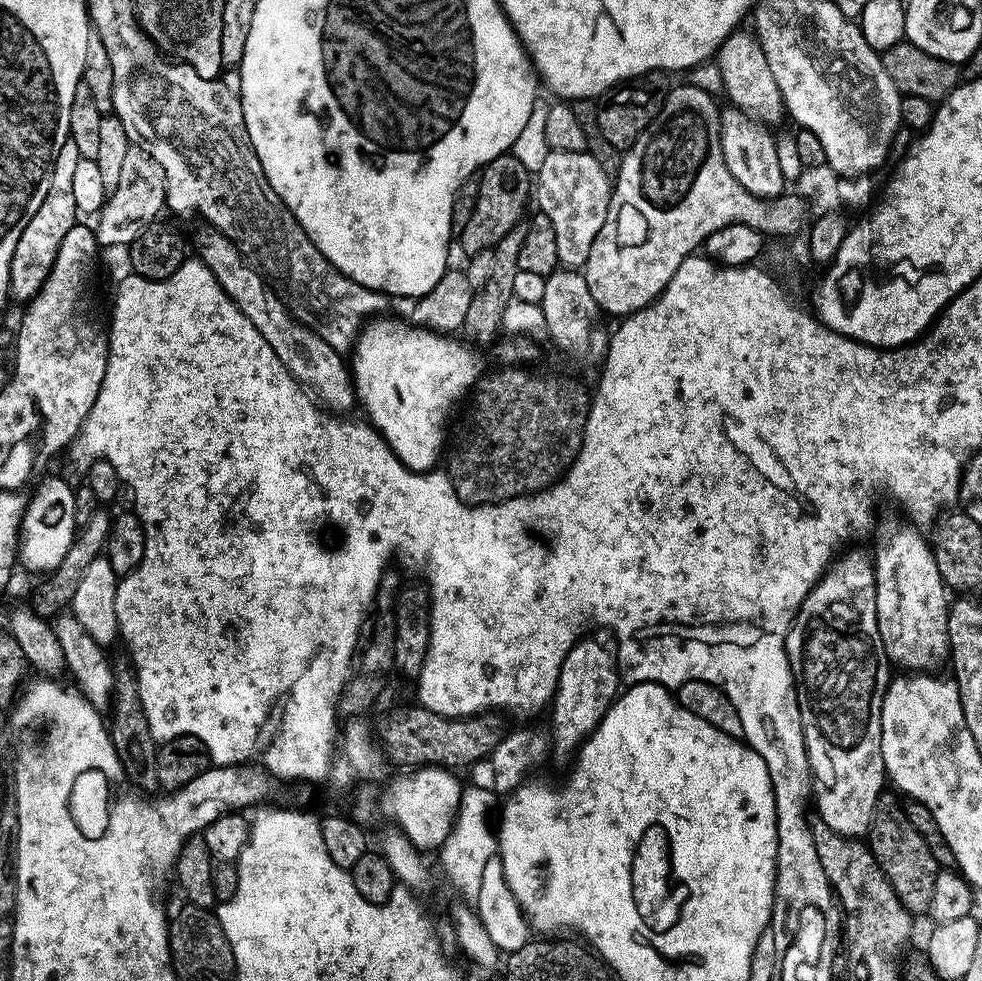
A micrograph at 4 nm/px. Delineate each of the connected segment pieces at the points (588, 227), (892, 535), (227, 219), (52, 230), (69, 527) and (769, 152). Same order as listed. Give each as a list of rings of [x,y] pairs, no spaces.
[[[549,151],[546,162],[534,176],[534,204],[550,218],[554,226],[554,238],[558,238],[558,258],[561,265],[573,270],[583,269],[590,258],[590,246],[606,222],[606,210],[610,206],[613,181],[604,168],[591,156],[591,151]]]
[[[900,520],[879,521],[880,549],[874,552],[876,621],[884,653],[897,669],[931,673],[945,667],[948,651],[950,589],[938,574],[931,543],[919,527]]]
[[[173,62],[170,66],[166,66],[166,68],[152,68],[152,70],[150,70],[150,76],[144,74],[144,80],[132,80],[130,84],[114,86],[112,112],[120,119],[122,126],[126,126],[126,134],[128,135],[129,141],[135,142],[139,147],[143,148],[150,158],[154,158],[156,165],[164,171],[167,211],[169,213],[171,211],[177,212],[180,216],[188,216],[191,212],[197,212],[197,214],[205,220],[203,222],[205,225],[215,228],[216,231],[221,232],[227,240],[231,240],[232,243],[239,248],[240,252],[279,289],[282,293],[284,303],[288,305],[288,311],[296,317],[299,323],[306,325],[310,330],[314,330],[327,344],[334,346],[336,352],[341,354],[351,353],[364,325],[383,313],[380,311],[382,311],[387,304],[390,304],[389,297],[385,296],[383,292],[370,290],[366,286],[354,282],[354,278],[342,274],[342,270],[338,270],[332,265],[332,263],[320,253],[318,246],[314,246],[314,242],[310,242],[310,238],[302,230],[300,223],[292,217],[292,211],[285,206],[282,202],[282,198],[278,198],[278,194],[274,194],[270,182],[266,182],[266,174],[262,170],[262,162],[258,162],[254,154],[250,155],[250,153],[244,149],[244,139],[248,137],[248,131],[246,130],[246,122],[242,114],[239,95],[237,95],[233,89],[231,92],[226,85],[220,83],[221,81],[219,79],[207,80],[206,78],[202,78],[189,64]]]
[[[69,138],[62,146],[62,150],[58,150],[50,190],[46,190],[46,198],[42,206],[38,206],[34,218],[26,222],[22,230],[22,238],[18,238],[18,246],[14,246],[14,258],[10,260],[10,282],[8,283],[8,291],[13,301],[27,302],[38,295],[54,266],[54,260],[58,258],[58,248],[62,246],[62,238],[66,238],[70,226],[78,223],[74,202],[74,170],[80,160],[78,147]]]
[[[44,480],[38,484],[35,485],[28,509],[24,512],[18,556],[30,571],[47,574],[58,567],[62,558],[66,558],[66,550],[70,550],[70,542],[76,537],[77,526],[74,518],[76,493],[73,485],[68,485],[64,480]]]
[[[728,106],[720,114],[720,141],[722,154],[726,158],[726,166],[750,194],[761,198],[782,196],[786,192],[786,183],[778,166],[778,153],[775,149],[776,141],[769,131],[755,117],[748,115],[735,106]]]

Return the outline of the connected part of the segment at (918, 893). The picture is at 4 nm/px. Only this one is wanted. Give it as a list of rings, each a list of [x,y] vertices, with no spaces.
[[[881,792],[876,800],[866,843],[871,848],[878,866],[882,866],[890,886],[894,886],[894,894],[898,894],[904,909],[913,914],[924,914],[928,911],[934,893],[938,865],[934,854],[930,854],[922,834],[918,834],[918,830],[910,826],[903,807],[899,803],[896,805],[896,800],[890,792]]]

